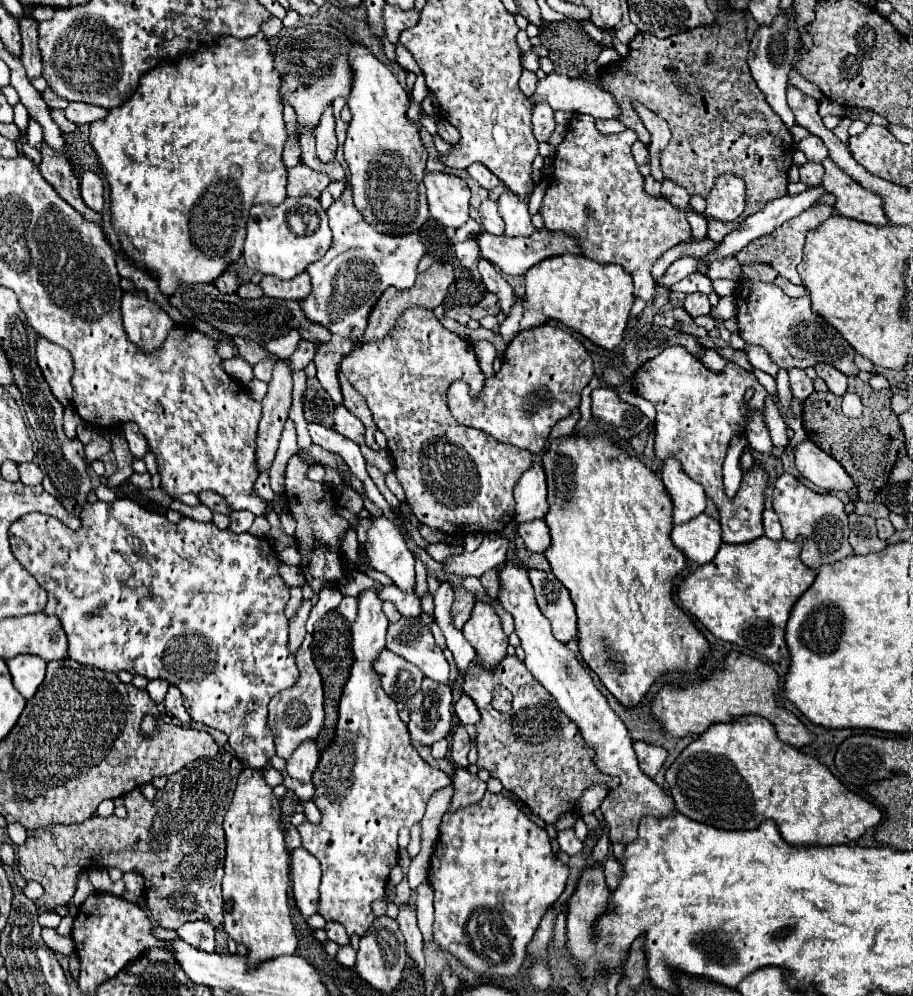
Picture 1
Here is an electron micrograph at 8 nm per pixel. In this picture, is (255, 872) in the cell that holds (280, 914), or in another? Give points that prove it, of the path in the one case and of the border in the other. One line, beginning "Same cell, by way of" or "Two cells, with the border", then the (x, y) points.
Same cell, by way of (273, 910)

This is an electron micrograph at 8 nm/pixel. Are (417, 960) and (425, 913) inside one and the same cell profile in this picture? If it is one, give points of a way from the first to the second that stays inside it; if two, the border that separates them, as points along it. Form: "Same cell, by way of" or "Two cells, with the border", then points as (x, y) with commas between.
Two cells, with the border (417, 912), (417, 924), (420, 928), (420, 931), (422, 932), (424, 942)

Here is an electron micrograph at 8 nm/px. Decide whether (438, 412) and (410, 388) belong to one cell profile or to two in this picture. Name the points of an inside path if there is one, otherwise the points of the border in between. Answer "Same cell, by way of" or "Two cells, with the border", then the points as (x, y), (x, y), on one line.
Same cell, by way of (420, 400)

